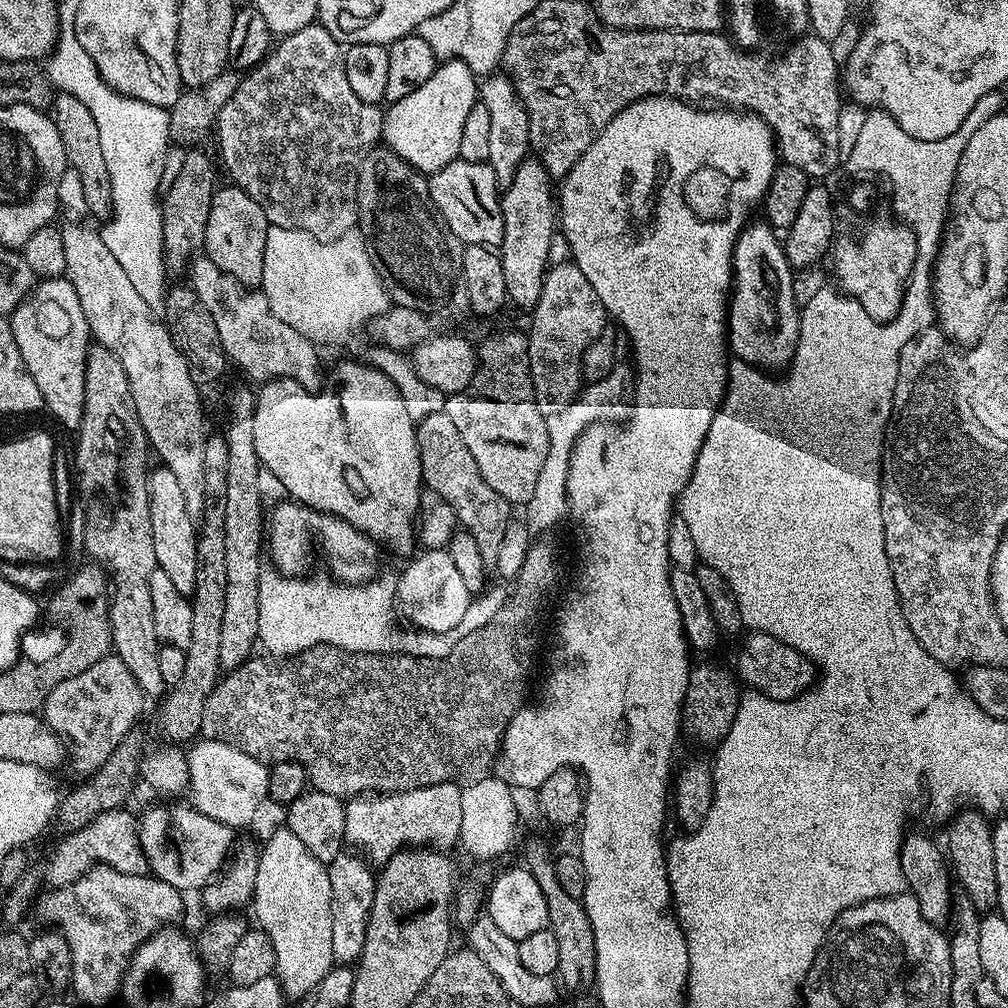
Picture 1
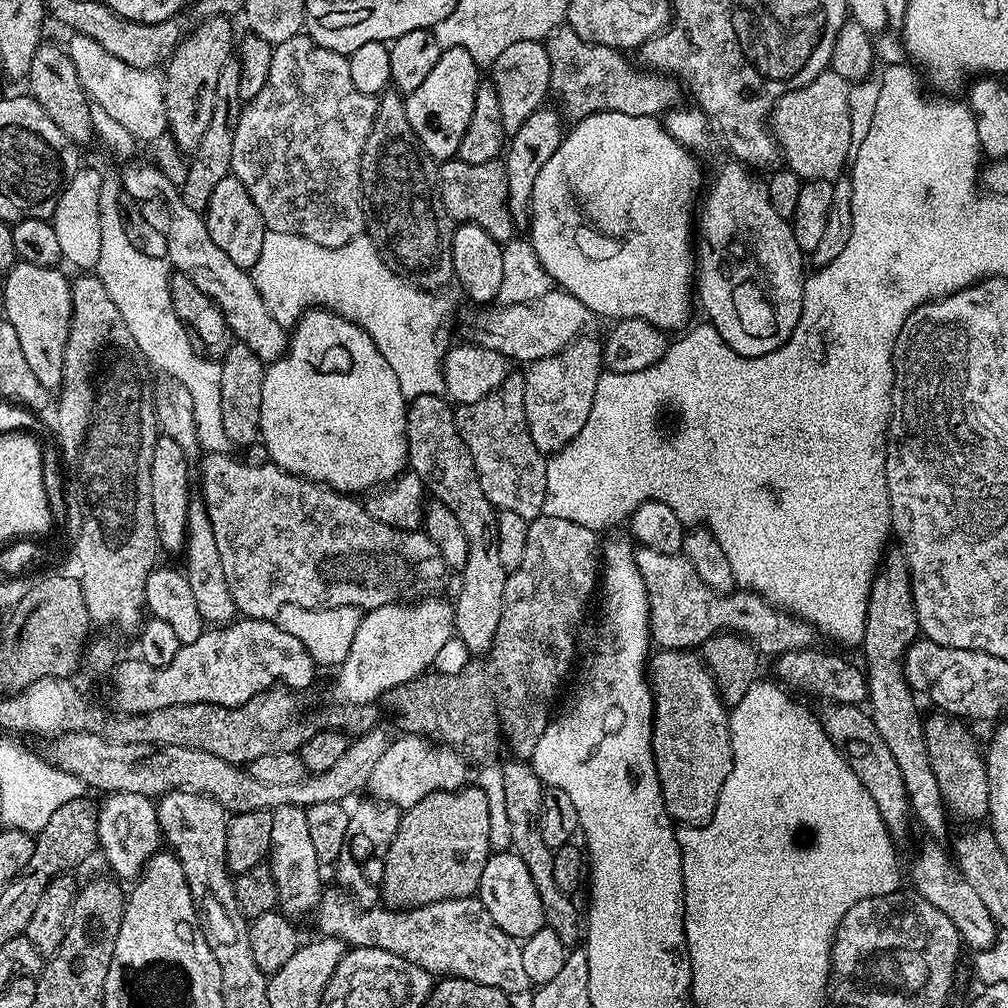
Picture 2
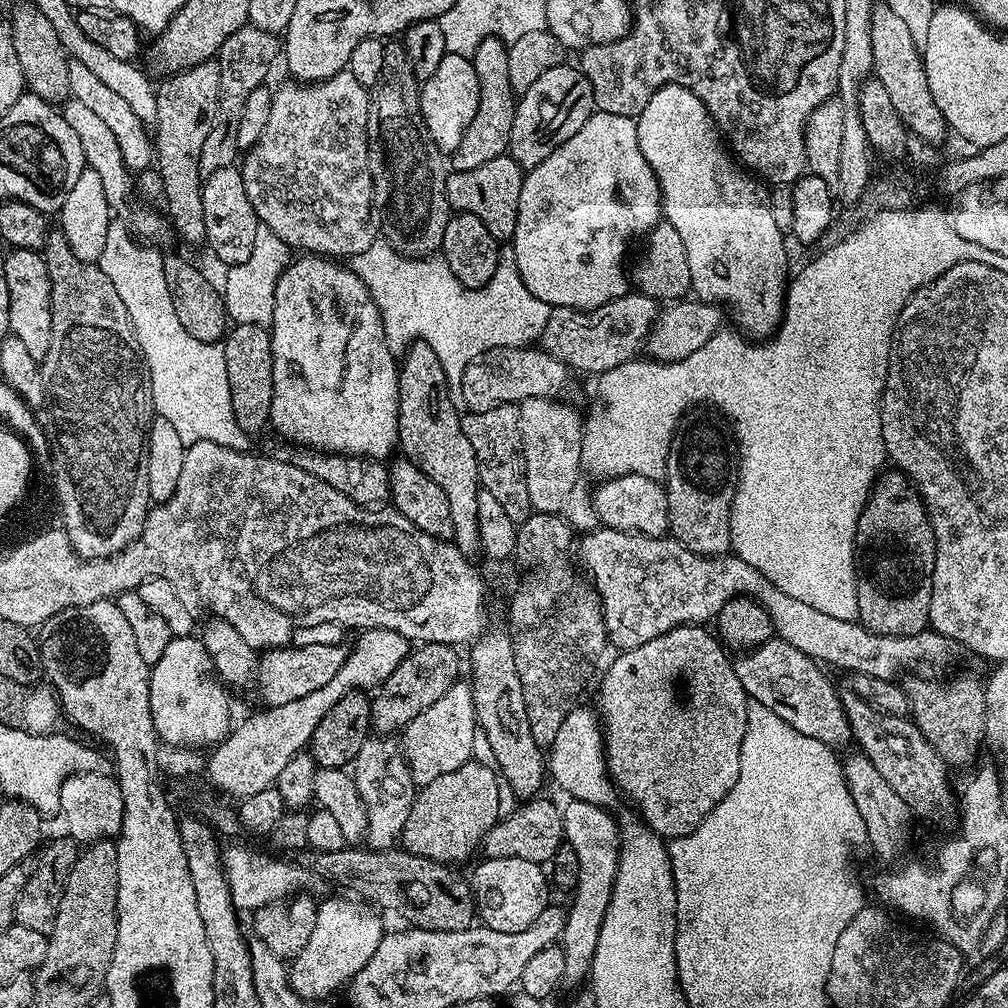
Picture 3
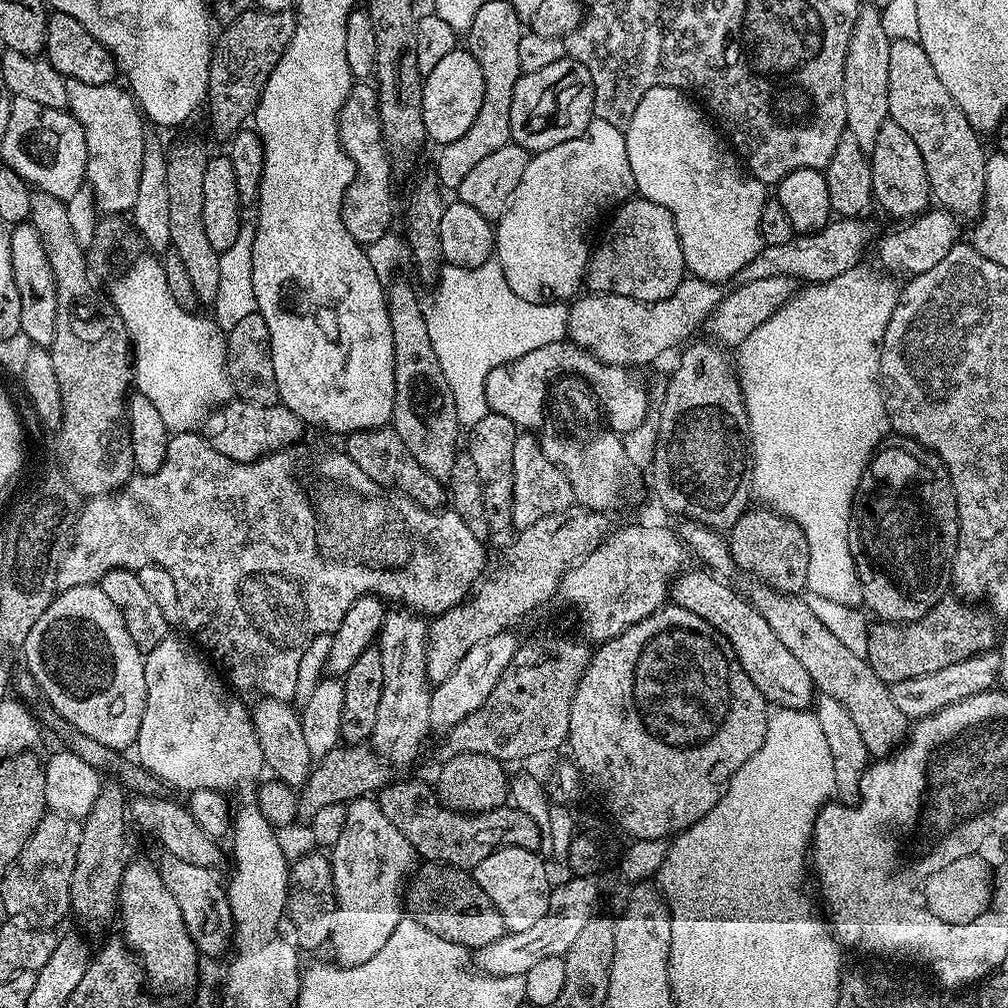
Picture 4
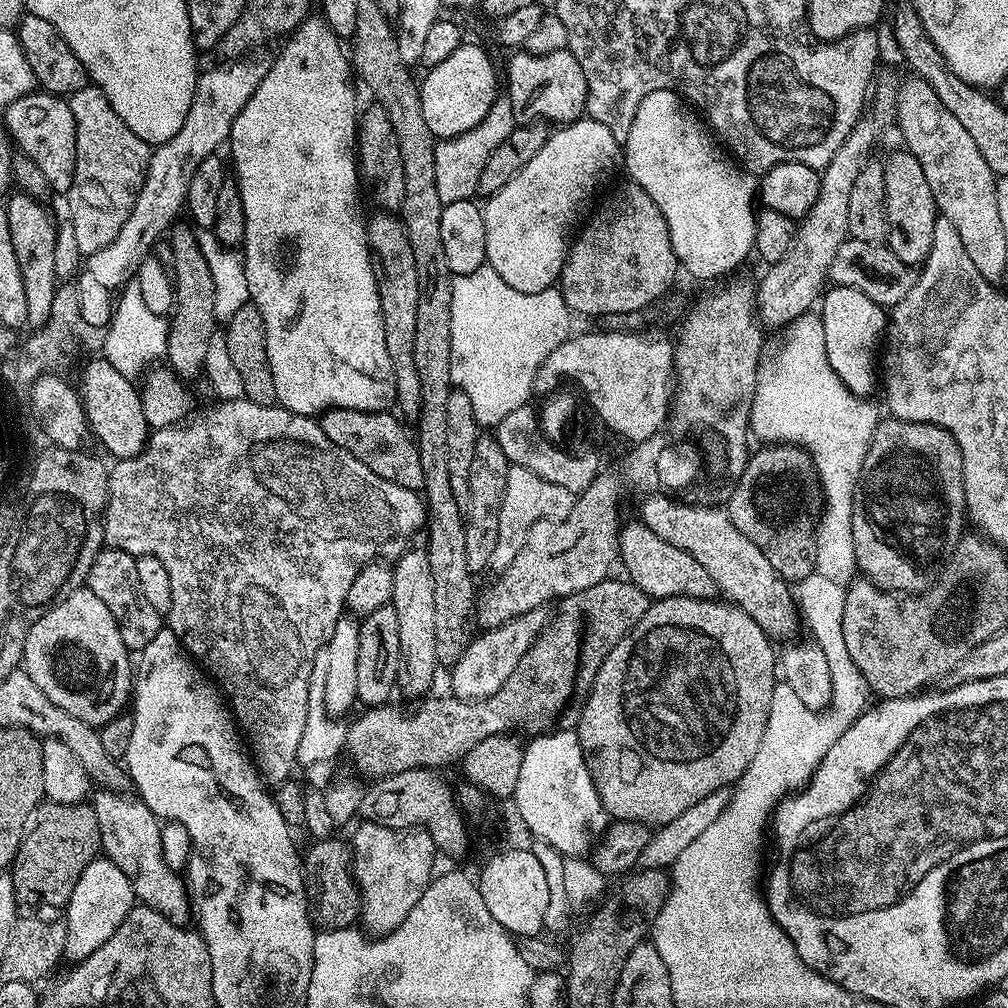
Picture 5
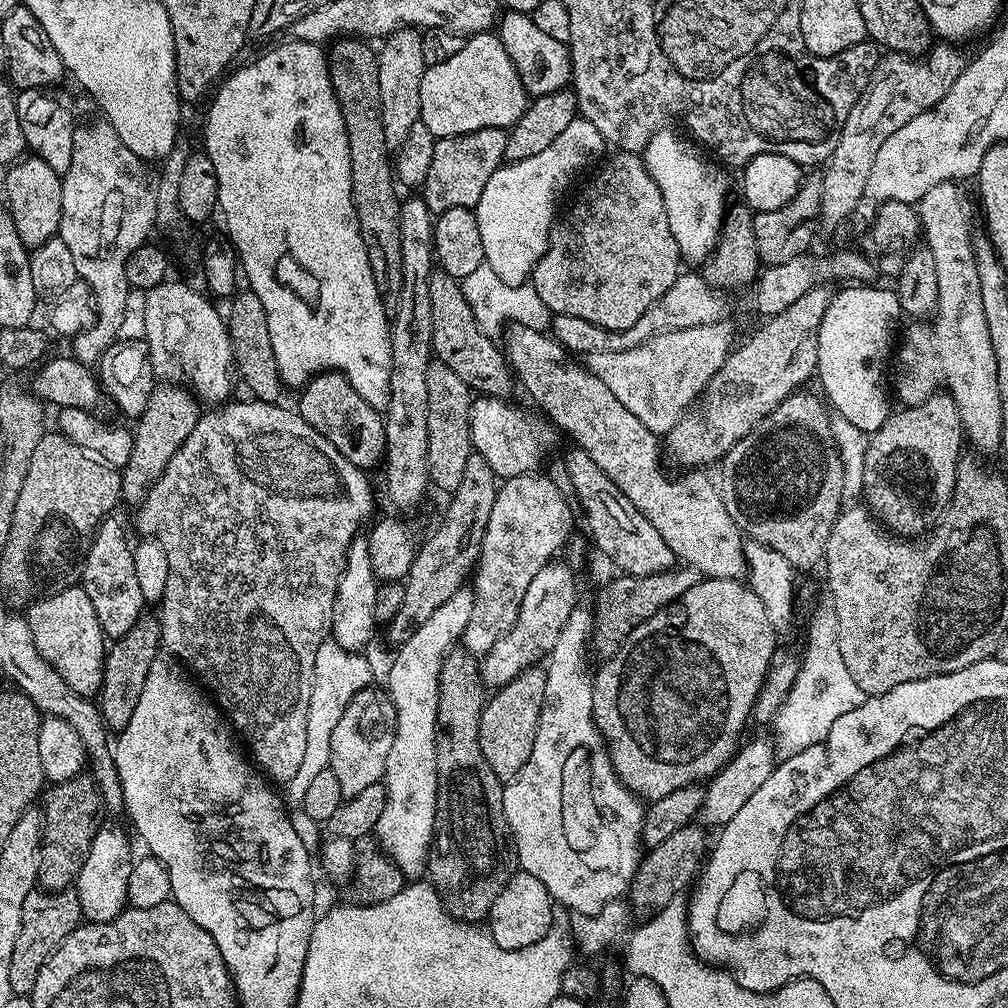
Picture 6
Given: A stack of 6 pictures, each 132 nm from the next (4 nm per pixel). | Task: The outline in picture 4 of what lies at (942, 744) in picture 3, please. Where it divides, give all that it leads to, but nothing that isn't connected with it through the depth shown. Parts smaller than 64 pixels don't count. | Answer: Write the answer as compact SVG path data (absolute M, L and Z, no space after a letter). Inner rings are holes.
M945 598L920 620L911 620L909 624L877 623L877 628L875 625L869 631L866 659L873 666L884 664L887 679L893 681L934 674L934 670L942 670L942 666L993 651L997 647L996 628L984 613L974 608L977 607L963 599Z

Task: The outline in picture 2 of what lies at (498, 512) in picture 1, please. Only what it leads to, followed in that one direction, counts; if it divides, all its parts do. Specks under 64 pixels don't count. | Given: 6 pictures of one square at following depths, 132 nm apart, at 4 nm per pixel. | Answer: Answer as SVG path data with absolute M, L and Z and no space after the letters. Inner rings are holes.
M423 396L410 401L406 438L407 467L422 478L425 489L435 499L450 506L466 533L466 566L458 572L460 593L454 599L454 632L469 653L483 654L494 642L494 634L502 618L509 573L509 569L504 568L498 559L497 509L492 507L478 482L474 458L470 458L470 450L466 450L466 442L462 442L453 405L444 396Z

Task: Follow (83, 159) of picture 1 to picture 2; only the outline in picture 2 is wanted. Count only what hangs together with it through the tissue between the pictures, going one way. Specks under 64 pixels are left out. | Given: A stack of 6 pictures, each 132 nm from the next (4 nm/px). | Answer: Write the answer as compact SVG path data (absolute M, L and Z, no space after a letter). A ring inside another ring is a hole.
M41 42L34 54L34 62L30 62L30 70L26 77L27 91L32 99L50 114L51 120L56 123L58 130L70 138L70 142L77 146L85 146L94 140L96 127L92 121L93 103L84 92L82 82L78 78L78 70L63 47L56 44Z

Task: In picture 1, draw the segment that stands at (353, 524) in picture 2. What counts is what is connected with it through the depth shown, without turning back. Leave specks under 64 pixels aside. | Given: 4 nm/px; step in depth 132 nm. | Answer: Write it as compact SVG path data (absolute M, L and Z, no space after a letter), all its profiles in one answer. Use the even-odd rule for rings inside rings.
M291 498L281 500L266 516L266 552L272 555L271 567L285 576L300 576L312 556L312 536L320 543L328 559L327 571L335 579L345 584L367 584L377 579L377 541L370 539L367 532L350 526L350 522L325 512L315 512Z

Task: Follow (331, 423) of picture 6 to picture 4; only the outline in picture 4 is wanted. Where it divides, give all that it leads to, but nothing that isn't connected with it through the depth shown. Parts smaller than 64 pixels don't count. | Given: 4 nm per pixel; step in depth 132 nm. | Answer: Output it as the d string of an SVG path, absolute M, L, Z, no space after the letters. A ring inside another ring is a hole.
M390 426L372 428L368 432L349 432L342 445L343 451L352 459L354 466L366 474L366 478L374 481L379 488L391 490L393 493L413 500L419 508L440 510L446 504L446 488L422 466L418 466L418 458L406 450L406 442L398 438L398 434Z

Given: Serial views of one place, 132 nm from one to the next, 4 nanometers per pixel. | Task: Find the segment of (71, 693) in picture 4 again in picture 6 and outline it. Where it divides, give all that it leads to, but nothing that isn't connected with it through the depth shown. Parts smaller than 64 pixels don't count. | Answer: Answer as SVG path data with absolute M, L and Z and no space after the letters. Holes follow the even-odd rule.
M82 586L76 588L64 588L45 600L33 599L26 611L26 619L29 624L30 634L33 635L34 645L38 653L58 672L59 677L66 682L74 693L85 697L95 697L101 690L103 683L104 661L106 653L106 637L102 626L98 626L98 614L94 614L94 605L90 598L86 598L86 590Z

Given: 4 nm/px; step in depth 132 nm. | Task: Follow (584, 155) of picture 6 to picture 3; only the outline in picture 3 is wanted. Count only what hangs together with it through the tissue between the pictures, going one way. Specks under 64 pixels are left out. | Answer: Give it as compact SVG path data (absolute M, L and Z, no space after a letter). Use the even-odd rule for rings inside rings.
M593 111L586 126L582 126L582 130L578 130L578 134L574 134L574 138L566 138L566 142L562 142L562 146L555 148L541 164L527 169L524 177L522 194L518 198L518 222L514 226L510 247L514 250L518 274L526 286L526 290L530 290L530 294L534 294L534 298L542 298L542 302L551 304L553 308L574 308L577 310L597 308L606 302L618 299L619 296L625 296L630 290L630 280L629 277L628 280L624 277L623 268L624 255L628 252L628 243L635 236L641 235L640 237L643 237L651 232L656 227L661 212L660 183L656 181L656 172L650 170L646 158L642 158L642 150L638 146L638 130L635 119L630 116Z

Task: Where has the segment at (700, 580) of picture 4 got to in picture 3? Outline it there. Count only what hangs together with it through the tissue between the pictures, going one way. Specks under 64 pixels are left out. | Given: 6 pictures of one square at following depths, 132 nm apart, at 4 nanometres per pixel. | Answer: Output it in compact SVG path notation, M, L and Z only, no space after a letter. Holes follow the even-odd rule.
M773 638L737 656L740 657L735 657L734 663L738 682L742 682L755 703L774 710L774 714L794 726L798 734L806 734L806 738L814 738L833 750L840 750L844 743L852 740L852 727L846 718L841 693L836 693L827 676L829 673L817 661L802 654L802 650L790 646L790 642Z

